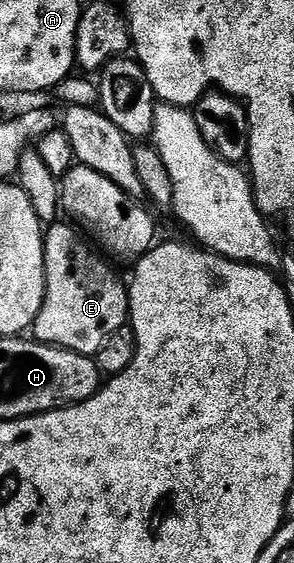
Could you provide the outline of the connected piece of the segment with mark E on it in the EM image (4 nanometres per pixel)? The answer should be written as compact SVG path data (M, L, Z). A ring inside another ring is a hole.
M58 220L45 231L46 295L34 321L32 334L37 341L56 346L59 350L94 356L97 355L100 344L104 344L104 340L108 340L112 332L127 325L130 316L130 291L124 278L109 266L111 263L73 225L70 226L65 226L62 220Z

